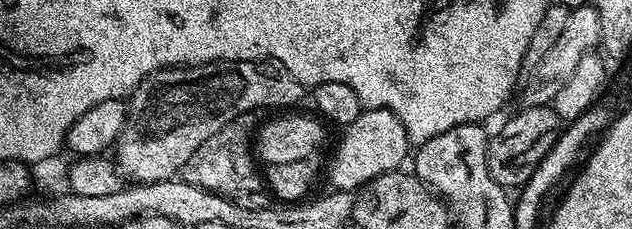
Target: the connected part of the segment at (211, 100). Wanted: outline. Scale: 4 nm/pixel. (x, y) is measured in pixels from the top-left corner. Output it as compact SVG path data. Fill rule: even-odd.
M265 60L204 62L197 67L166 66L164 70L148 74L128 99L125 127L115 143L115 165L133 184L167 180L174 177L183 168L183 164L187 164L187 159L195 153L199 144L203 144L203 140L207 140L207 136L215 136L215 132L219 132L223 124L231 124L235 116L243 116L252 110L264 111L264 106L293 108L304 94L306 97L306 87L295 80L288 68Z

